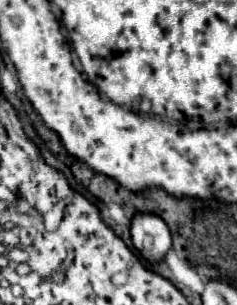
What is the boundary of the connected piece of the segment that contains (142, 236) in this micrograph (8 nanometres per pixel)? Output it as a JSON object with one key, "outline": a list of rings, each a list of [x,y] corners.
{"outline":[[[136,215],[132,221],[132,243],[150,263],[160,263],[172,249],[172,237],[158,215]]]}

